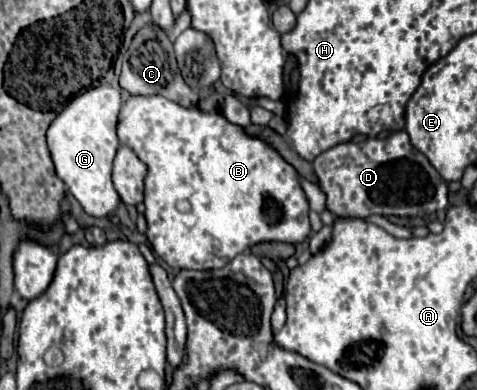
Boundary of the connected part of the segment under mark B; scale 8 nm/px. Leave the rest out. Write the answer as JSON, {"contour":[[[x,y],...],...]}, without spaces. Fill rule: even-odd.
{"contour":[[[130,96],[130,100],[122,106],[120,110],[120,122],[118,122],[118,138],[120,144],[126,144],[136,152],[136,156],[148,166],[148,176],[146,176],[146,188],[144,188],[144,204],[146,204],[146,222],[148,230],[146,236],[154,248],[154,252],[172,268],[188,268],[188,270],[216,270],[224,268],[234,256],[244,252],[246,248],[260,244],[260,242],[288,242],[288,244],[300,244],[310,236],[310,222],[308,222],[308,200],[298,184],[298,172],[276,152],[272,150],[266,142],[246,136],[242,126],[230,124],[222,112],[200,112],[198,108],[182,108],[174,104],[172,100],[164,96]]]}

